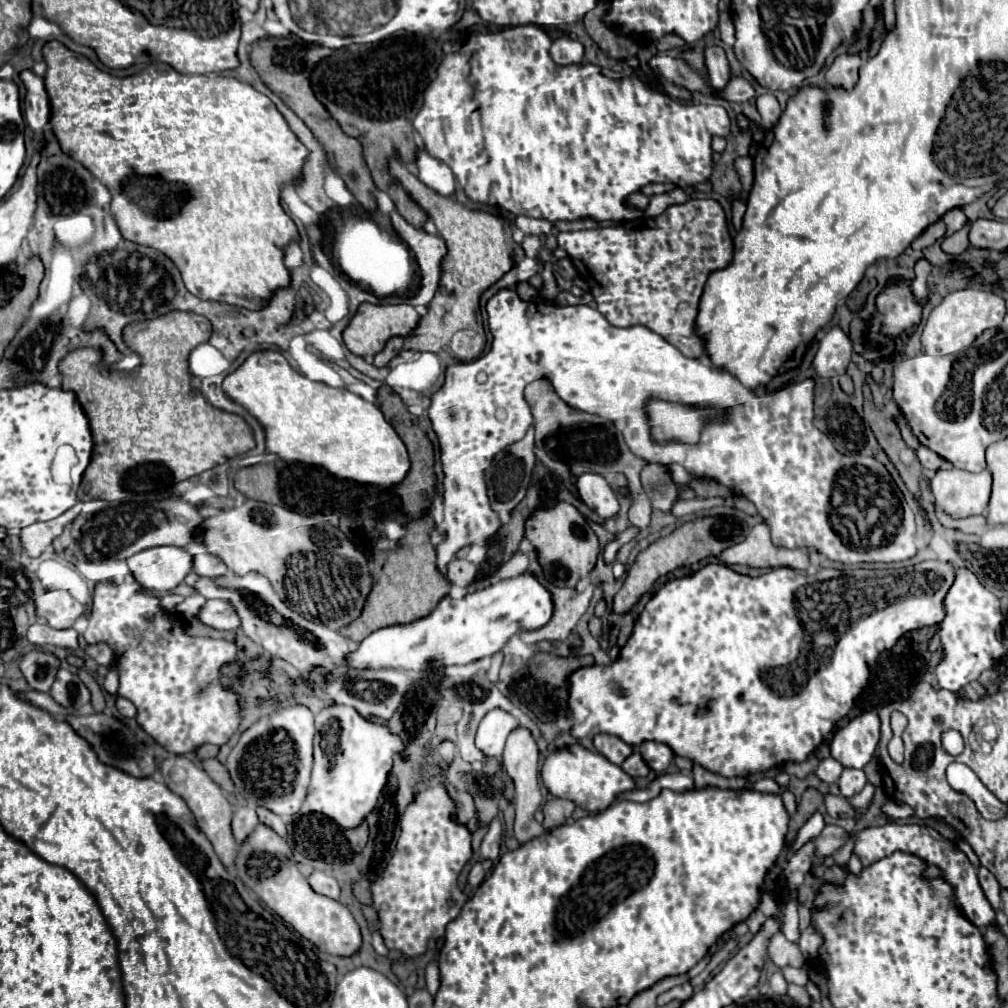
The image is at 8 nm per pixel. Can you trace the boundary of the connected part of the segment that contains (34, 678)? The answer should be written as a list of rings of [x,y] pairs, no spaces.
[[[30,651],[20,661],[20,671],[22,671],[28,687],[34,691],[40,691],[40,693],[50,691],[58,667],[60,667],[58,657],[44,653],[44,651]]]

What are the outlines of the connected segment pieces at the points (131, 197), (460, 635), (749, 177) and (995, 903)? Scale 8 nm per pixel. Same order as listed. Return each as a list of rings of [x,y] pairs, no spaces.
[[[50,41],[42,49],[48,71],[46,71],[46,91],[50,97],[50,107],[52,107],[52,117],[50,125],[60,141],[60,147],[66,155],[82,163],[98,181],[102,181],[110,193],[112,193],[112,215],[122,231],[122,237],[154,247],[162,251],[166,257],[174,261],[174,265],[180,269],[182,279],[186,289],[206,301],[222,301],[222,303],[232,303],[238,307],[246,307],[252,311],[258,311],[260,307],[268,305],[268,299],[280,289],[280,287],[290,287],[290,271],[284,265],[284,251],[290,243],[300,241],[298,229],[290,215],[284,211],[280,203],[280,193],[282,187],[296,185],[302,179],[302,165],[308,157],[308,149],[300,143],[300,139],[292,133],[288,127],[286,119],[276,111],[276,105],[260,91],[256,91],[252,85],[242,83],[234,77],[224,77],[224,75],[182,75],[176,69],[168,67],[166,63],[152,63],[148,69],[144,69],[140,75],[134,77],[114,77],[110,73],[100,71],[88,57],[70,51],[66,45],[60,41]]]
[[[524,571],[516,577],[510,579],[502,579],[494,585],[488,585],[480,591],[468,593],[462,599],[452,599],[452,597],[444,597],[438,607],[424,619],[414,621],[410,625],[394,625],[394,627],[384,627],[374,631],[372,635],[368,635],[358,649],[348,657],[348,665],[352,667],[370,667],[370,669],[382,669],[382,667],[404,667],[404,669],[412,669],[417,673],[417,677],[411,678],[417,680],[429,679],[434,677],[438,679],[440,684],[440,677],[435,676],[433,673],[444,666],[438,668],[429,667],[424,669],[428,663],[436,663],[436,665],[464,665],[464,663],[472,663],[484,657],[492,657],[494,653],[498,653],[514,635],[518,635],[518,631],[528,631],[528,629],[540,629],[544,627],[554,613],[554,597],[552,593],[538,581],[538,577],[530,571]]]
[[[750,156],[737,158],[734,167],[740,177],[742,189],[750,192],[754,181],[753,159]]]
[[[980,867],[978,869],[978,879],[980,879],[980,887],[984,889],[984,895],[988,897],[990,905],[994,909],[1000,909],[1000,885],[998,885],[996,877],[986,867]]]

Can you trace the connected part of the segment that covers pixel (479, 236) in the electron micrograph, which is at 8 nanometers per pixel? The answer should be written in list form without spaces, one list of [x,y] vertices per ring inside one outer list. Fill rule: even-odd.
[[[398,159],[390,161],[390,173],[402,183],[402,187],[412,195],[412,199],[428,213],[436,223],[440,235],[448,243],[448,255],[442,263],[440,287],[428,307],[428,315],[420,319],[420,325],[408,337],[392,337],[384,351],[374,357],[376,367],[386,367],[402,351],[432,351],[438,353],[450,345],[450,339],[460,329],[482,329],[482,313],[478,307],[480,295],[500,281],[514,267],[513,251],[520,248],[512,238],[509,223],[501,216],[487,211],[470,211],[452,197],[444,197],[416,179]]]

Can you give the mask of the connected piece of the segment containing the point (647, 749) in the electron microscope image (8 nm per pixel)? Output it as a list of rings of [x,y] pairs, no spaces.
[[[644,741],[640,745],[640,753],[642,753],[644,761],[648,763],[648,767],[654,769],[654,773],[664,773],[674,759],[672,749],[668,745],[656,743],[656,741]]]

